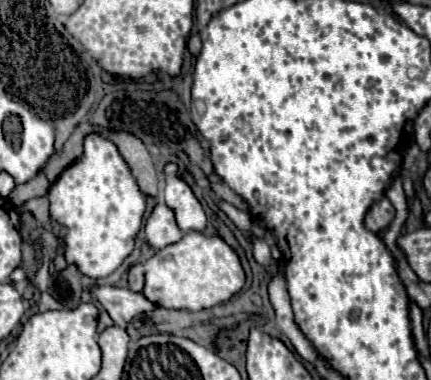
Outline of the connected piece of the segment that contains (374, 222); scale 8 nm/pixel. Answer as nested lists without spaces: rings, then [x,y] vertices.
[[[383,195],[381,199],[377,199],[369,207],[369,211],[365,215],[365,227],[375,231],[375,233],[379,233],[381,229],[385,229],[393,221],[393,215],[395,215],[395,209],[393,209],[391,201]]]

